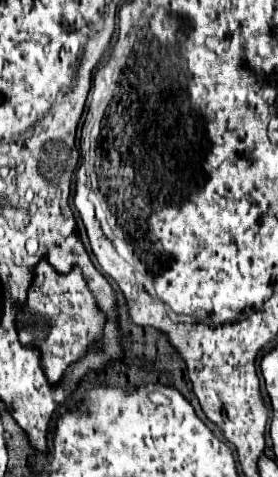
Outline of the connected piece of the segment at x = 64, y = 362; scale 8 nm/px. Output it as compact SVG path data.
M41 261L35 267L35 281L29 289L27 305L17 313L17 325L19 339L39 347L49 381L59 381L63 371L83 357L87 347L101 337L103 323L105 317L99 313L79 269L73 269L69 275L59 275L51 265L47 265L47 261Z

